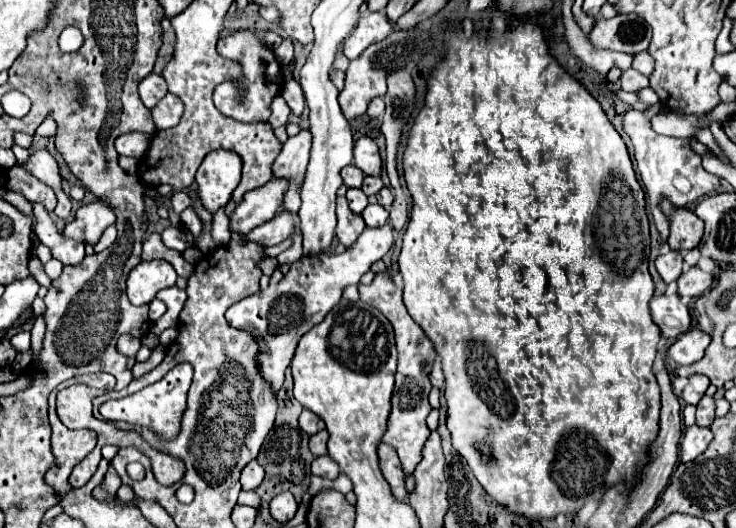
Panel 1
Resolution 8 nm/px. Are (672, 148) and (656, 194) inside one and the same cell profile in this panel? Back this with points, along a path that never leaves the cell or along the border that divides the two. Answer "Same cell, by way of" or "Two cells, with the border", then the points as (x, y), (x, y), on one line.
Same cell, by way of (668, 171)

